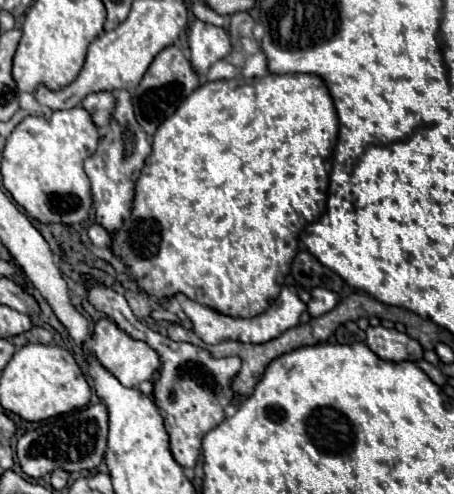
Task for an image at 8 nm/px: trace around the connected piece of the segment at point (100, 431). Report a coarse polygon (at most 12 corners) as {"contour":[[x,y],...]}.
{"contour":[[102,402],[48,420],[16,444],[26,476],[102,462]]}

